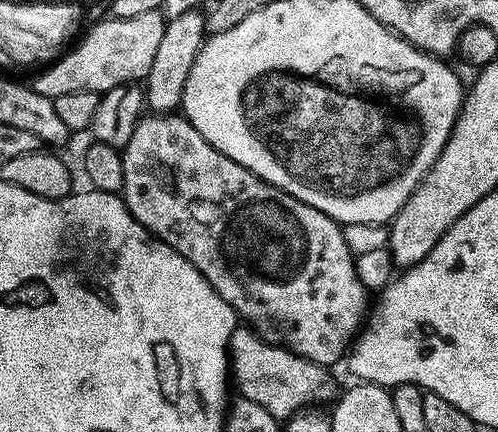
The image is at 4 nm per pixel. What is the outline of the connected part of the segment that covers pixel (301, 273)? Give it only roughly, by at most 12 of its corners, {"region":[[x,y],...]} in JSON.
{"region":[[139,117],[120,197],[239,319],[331,368],[368,314],[343,227]]}

